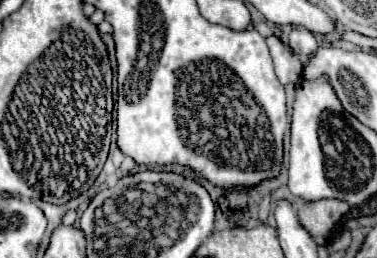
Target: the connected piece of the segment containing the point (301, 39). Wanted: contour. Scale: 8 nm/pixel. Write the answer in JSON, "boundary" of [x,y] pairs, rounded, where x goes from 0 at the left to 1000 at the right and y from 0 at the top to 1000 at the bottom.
{"boundary":[[[777,105],[767,128],[767,174],[772,174],[772,190],[782,190],[798,213],[798,236],[814,244],[825,205],[836,205],[836,190],[846,182],[846,159],[830,128],[814,128],[814,112]]]}

